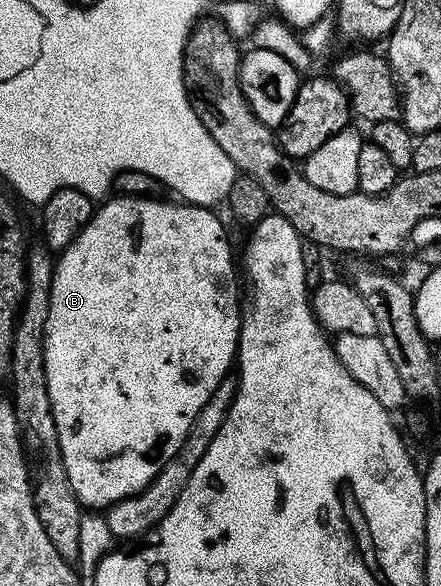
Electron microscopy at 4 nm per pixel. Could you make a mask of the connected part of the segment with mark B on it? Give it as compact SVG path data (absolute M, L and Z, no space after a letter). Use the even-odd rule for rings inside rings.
M109 196L103 202L104 205L93 212L92 218L86 223L86 227L82 227L82 231L77 237L70 242L64 250L55 258L54 272L52 274L52 286L50 287L50 311L46 315L46 331L44 332L44 362L46 363L46 379L48 380L48 390L50 391L50 407L54 415L54 423L58 427L58 443L60 444L60 458L66 467L66 475L70 479L70 487L74 487L74 495L80 500L81 506L87 507L89 510L100 509L107 510L109 505L116 501L120 501L124 497L135 497L148 484L160 474L160 468L164 466L170 459L174 459L174 455L182 447L182 443L186 439L186 435L192 432L192 424L198 415L198 411L202 411L202 407L206 407L206 403L210 399L210 395L214 395L216 388L222 383L224 377L229 376L230 370L233 368L234 362L238 357L238 346L240 344L240 322L242 320L242 301L240 305L240 293L236 290L236 269L232 266L232 249L228 246L228 237L224 234L224 225L215 217L213 210L208 207L198 205L190 205L187 203L177 203L172 201L155 201L152 197L115 197Z

